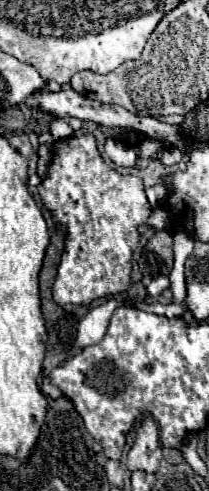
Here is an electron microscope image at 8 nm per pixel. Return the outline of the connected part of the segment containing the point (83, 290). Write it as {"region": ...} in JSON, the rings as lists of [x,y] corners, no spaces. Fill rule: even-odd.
{"region":[[[85,134],[53,144],[53,160],[47,178],[39,184],[39,196],[43,204],[51,210],[53,220],[57,218],[57,222],[67,224],[65,252],[61,256],[61,264],[53,284],[53,300],[59,306],[91,304],[97,298],[127,292],[131,286],[131,258],[135,246],[139,244],[137,228],[145,224],[151,216],[151,206],[143,190],[143,180],[139,176],[125,176],[107,166],[97,152],[95,138],[91,134]]]}

